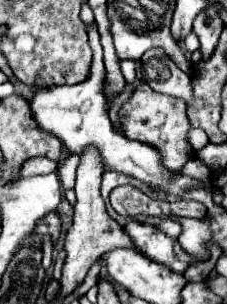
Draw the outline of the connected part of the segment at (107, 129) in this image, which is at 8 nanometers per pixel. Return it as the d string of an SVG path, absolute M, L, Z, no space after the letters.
M93 25L93 27L87 27L87 33L89 33L91 49L95 49L91 77L87 77L79 85L41 87L31 101L31 111L33 111L37 125L43 131L59 137L69 147L69 151L73 151L73 153L83 151L87 145L97 147L99 153L103 155L105 169L109 169L109 171L113 169L113 171L133 175L135 179L141 179L155 189L159 187L159 189L163 189L171 195L183 195L189 187L197 187L197 181L193 181L191 177L177 175L177 173L165 169L159 161L157 151L153 151L153 147L149 147L145 143L131 141L125 135L119 135L119 133L113 131L113 125L111 125L109 115L107 115L107 101L105 101L103 91L101 91L105 69L103 69L103 51L101 51L101 43L99 43L99 31Z

